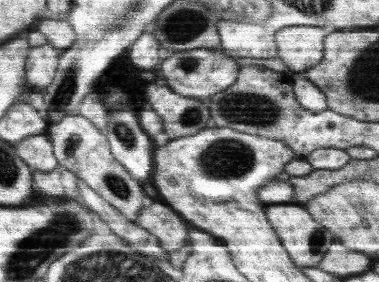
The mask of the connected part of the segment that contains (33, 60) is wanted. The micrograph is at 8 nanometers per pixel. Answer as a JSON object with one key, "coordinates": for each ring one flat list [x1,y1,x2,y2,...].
{"coordinates":[[52,45,32,47,24,64,24,79,34,90,48,87,54,80,63,51]]}

